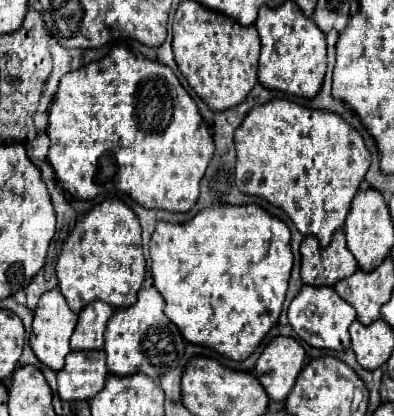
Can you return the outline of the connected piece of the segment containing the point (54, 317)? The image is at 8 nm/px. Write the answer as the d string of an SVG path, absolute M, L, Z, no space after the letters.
M55 288L51 292L45 292L41 296L41 302L35 308L35 318L33 318L33 332L29 336L29 346L33 348L35 356L39 358L41 364L45 364L47 368L59 372L65 364L65 356L71 352L69 348L69 338L75 330L77 324L77 314L71 312L71 308L67 306L63 294Z

